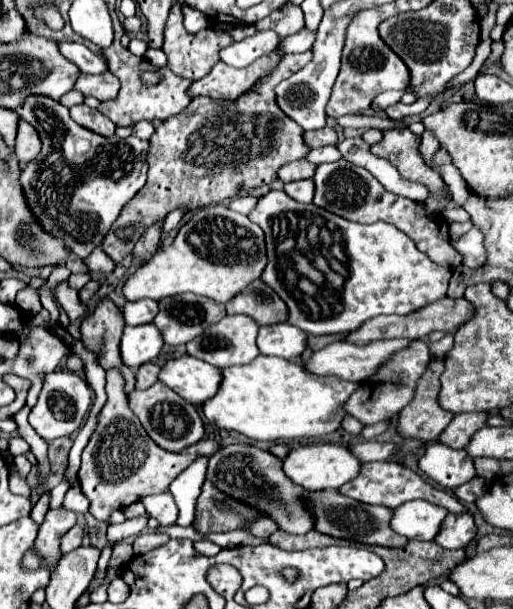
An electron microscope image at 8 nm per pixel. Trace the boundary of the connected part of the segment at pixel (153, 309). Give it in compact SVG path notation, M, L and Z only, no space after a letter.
M139 299L139 301L129 301L125 303L125 313L123 319L127 325L145 325L153 323L155 315L159 313L159 301L155 299Z

